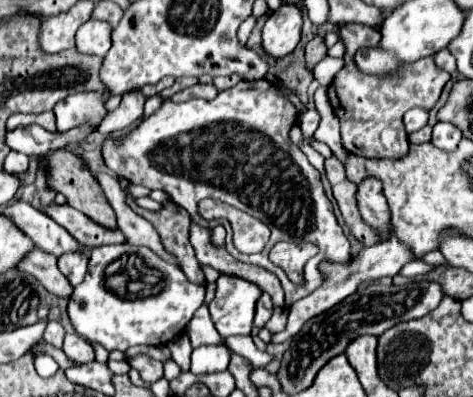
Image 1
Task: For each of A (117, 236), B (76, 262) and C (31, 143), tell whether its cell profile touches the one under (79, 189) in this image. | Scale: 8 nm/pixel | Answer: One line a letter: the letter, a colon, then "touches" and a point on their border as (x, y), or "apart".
A: touches (90, 217)
B: apart
C: touches (53, 149)

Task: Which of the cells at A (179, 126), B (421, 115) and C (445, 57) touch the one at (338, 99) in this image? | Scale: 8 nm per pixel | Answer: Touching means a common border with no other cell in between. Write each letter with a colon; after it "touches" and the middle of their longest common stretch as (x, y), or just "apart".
A: apart
B: touches (407, 111)
C: touches (440, 67)

